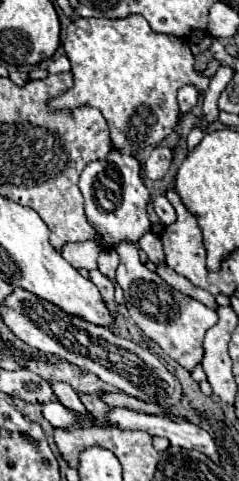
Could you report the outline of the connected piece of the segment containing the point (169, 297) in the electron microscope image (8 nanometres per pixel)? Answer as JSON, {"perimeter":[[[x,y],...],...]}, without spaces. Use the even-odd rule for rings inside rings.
{"perimeter":[[[117,244],[115,250],[121,258],[115,280],[123,288],[129,316],[155,344],[163,348],[165,354],[191,372],[203,358],[203,336],[217,324],[217,312],[189,296],[183,296],[179,290],[161,280],[157,272],[149,272],[147,266],[139,262],[137,244]]]}

